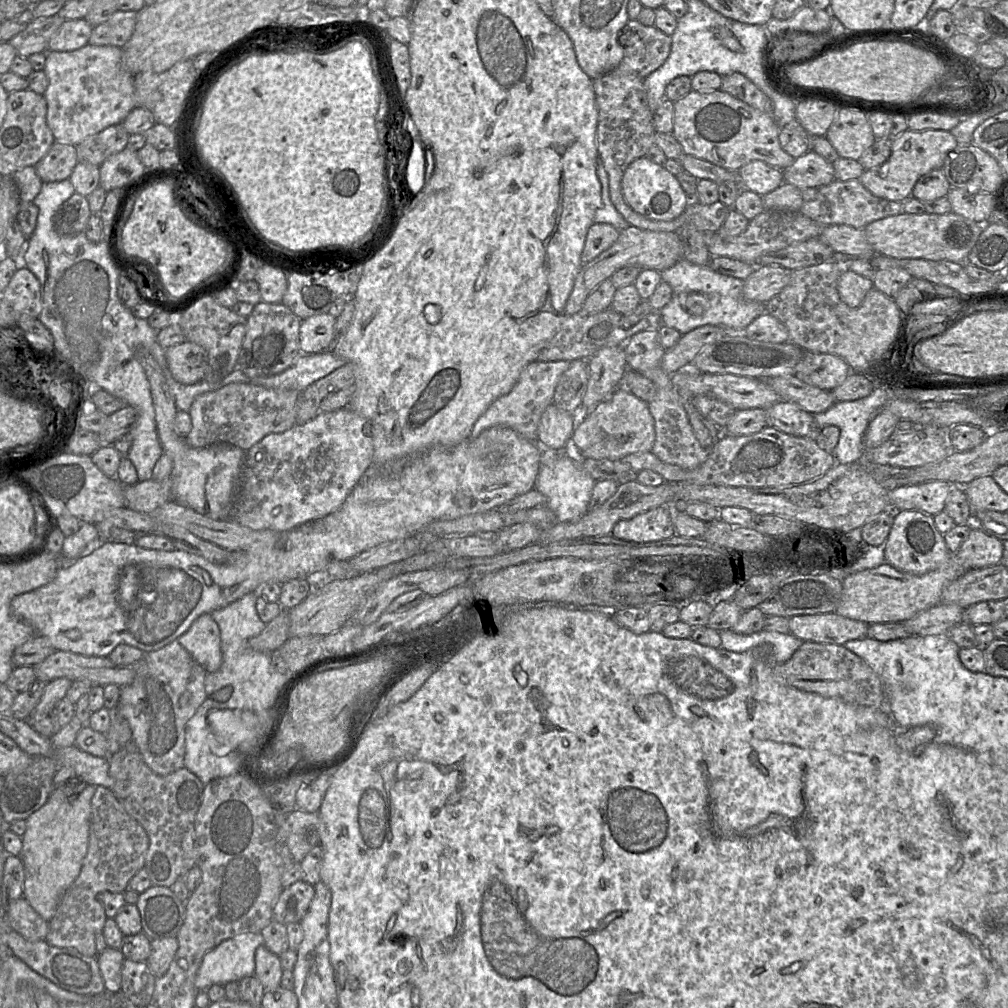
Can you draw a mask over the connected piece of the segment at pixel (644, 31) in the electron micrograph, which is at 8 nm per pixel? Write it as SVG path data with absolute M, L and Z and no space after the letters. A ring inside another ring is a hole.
M629 19L619 33L618 42L623 47L624 57L616 69L645 79L666 61L670 54L672 40L671 36L667 36L656 26L645 26L638 20Z

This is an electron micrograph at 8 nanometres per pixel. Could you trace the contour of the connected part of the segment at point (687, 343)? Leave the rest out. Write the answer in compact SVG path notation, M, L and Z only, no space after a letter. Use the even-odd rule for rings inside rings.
M705 325L682 335L673 347L665 350L661 360L662 369L672 375L692 362L704 347L726 334L727 330L721 326Z

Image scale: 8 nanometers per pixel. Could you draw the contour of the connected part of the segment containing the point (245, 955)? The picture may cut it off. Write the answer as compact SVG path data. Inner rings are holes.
M247 933L221 942L207 952L197 971L195 986L205 992L214 984L239 982L255 973L255 951L264 944L261 933Z

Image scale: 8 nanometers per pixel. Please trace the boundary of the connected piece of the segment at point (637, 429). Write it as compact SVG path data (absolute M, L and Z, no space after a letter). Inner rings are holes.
M618 387L576 424L571 448L580 459L620 460L638 453L651 452L655 441L654 419L648 404L623 387Z

